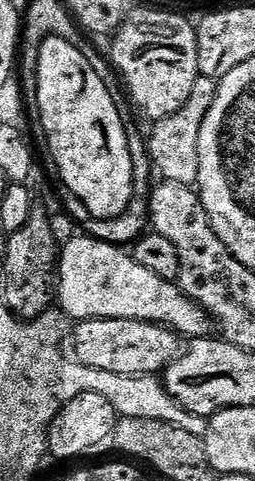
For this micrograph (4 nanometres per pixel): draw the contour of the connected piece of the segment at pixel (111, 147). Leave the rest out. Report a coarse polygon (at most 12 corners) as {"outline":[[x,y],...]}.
{"outline":[[67,38],[38,50],[58,178],[120,216],[136,165],[111,87]]}

